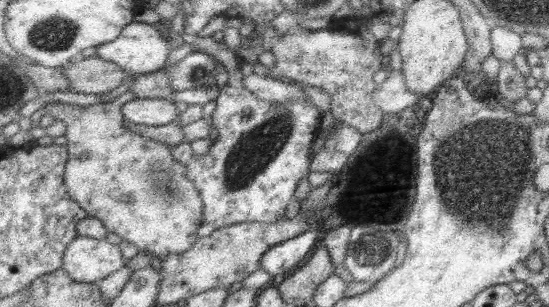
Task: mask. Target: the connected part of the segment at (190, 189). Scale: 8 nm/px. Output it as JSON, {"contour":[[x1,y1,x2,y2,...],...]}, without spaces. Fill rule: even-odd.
{"contour":[[126,91,112,102,88,107,55,101,46,103,46,114,62,120,67,127,64,136,70,149,65,183,73,199,88,211,89,216,105,222,109,232,122,241,135,244,139,250,147,250,159,258,180,254,188,250,197,238,198,226,202,224,202,199,197,187,186,176,187,168,170,154,168,143,150,140,124,125,121,108,133,99,135,96]]}

